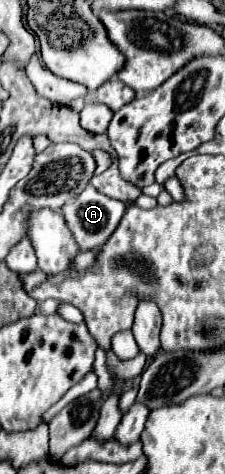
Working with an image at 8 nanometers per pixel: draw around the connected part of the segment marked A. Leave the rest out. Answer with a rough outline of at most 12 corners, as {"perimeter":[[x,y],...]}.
{"perimeter":[[92,185],[62,207],[80,251],[114,233],[122,201]]}

